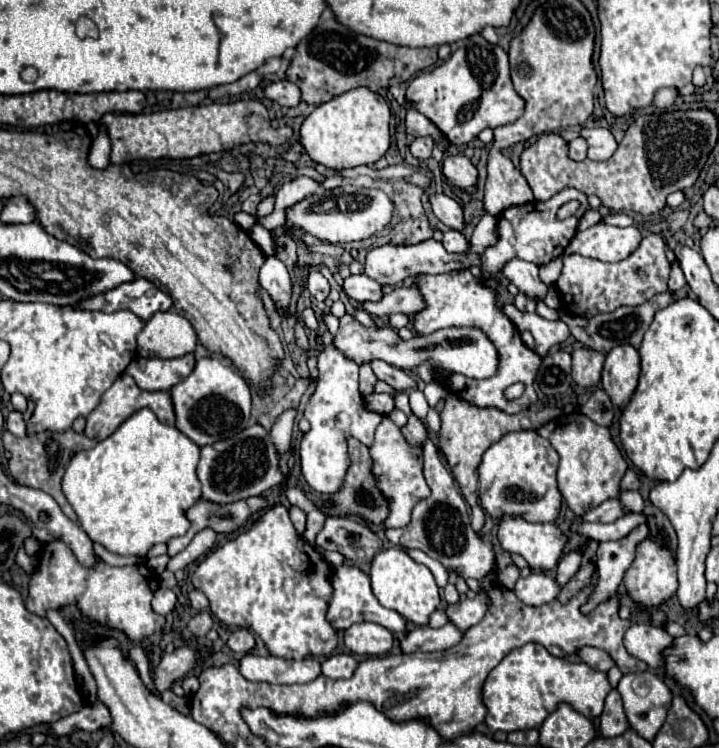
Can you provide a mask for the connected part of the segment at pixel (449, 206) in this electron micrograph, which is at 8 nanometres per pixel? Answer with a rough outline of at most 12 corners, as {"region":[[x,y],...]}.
{"region":[[430,194],[434,216],[454,230],[464,228],[464,212],[446,194]]}

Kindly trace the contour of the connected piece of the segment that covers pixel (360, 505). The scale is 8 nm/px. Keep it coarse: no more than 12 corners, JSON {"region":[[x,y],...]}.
{"region":[[350,438],[350,470],[326,514],[382,524],[388,502],[374,484],[368,448]]}

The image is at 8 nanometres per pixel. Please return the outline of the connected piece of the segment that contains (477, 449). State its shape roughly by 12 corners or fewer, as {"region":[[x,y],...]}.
{"region":[[446,396],[438,448],[480,532],[478,462],[510,430],[538,430],[560,408],[506,414]]}

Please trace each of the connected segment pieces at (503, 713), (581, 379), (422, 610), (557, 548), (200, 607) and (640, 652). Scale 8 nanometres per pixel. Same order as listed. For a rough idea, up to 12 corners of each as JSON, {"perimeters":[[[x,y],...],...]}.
{"perimeters":[[[514,648],[486,678],[490,732],[540,728],[566,702],[590,720],[604,672]],[[572,352],[572,378],[590,388],[600,382],[604,354]],[[404,548],[372,560],[378,602],[426,626],[440,606],[432,572]],[[502,518],[498,540],[532,570],[556,568],[568,538],[554,522]],[[190,592],[190,604],[196,612],[208,610],[208,598],[202,592]],[[632,624],[624,634],[630,656],[662,666],[672,636],[662,626]]]}

